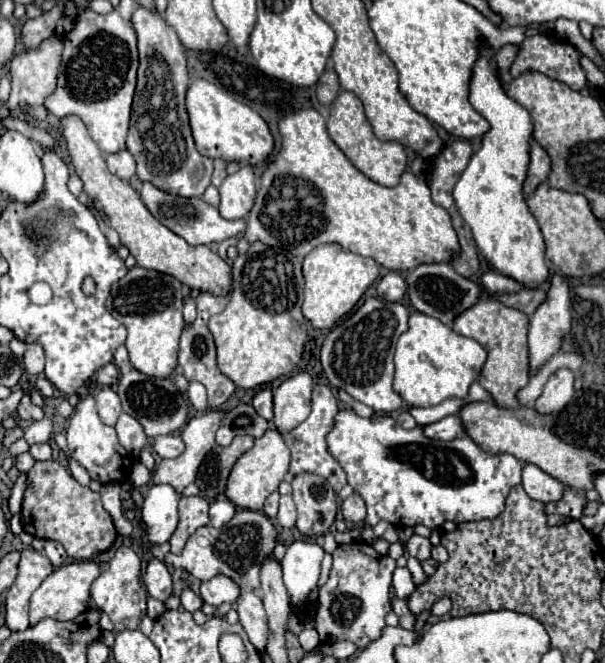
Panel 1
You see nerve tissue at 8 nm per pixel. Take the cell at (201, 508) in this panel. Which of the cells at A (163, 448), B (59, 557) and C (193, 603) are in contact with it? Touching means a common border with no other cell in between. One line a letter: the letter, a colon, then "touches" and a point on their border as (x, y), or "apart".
A: apart
B: apart
C: apart

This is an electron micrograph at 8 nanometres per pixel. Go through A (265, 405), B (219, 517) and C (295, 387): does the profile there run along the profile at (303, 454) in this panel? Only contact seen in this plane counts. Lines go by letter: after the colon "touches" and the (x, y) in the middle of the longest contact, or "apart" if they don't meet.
A: apart
B: apart
C: touches (308, 414)

